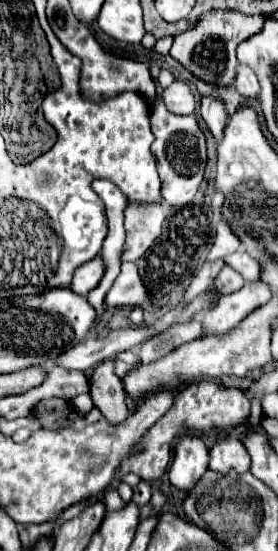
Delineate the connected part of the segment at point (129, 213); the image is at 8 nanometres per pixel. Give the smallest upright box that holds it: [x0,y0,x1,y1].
[122,203,164,263]

